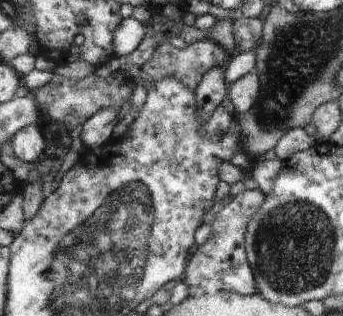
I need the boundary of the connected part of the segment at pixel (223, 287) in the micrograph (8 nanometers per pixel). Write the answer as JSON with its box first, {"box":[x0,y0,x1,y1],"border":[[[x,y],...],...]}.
{"box":[182,190,265,297],"border":[[[245,190],[233,197],[232,201],[212,214],[212,233],[196,253],[190,257],[189,267],[182,281],[186,283],[188,297],[214,296],[221,291],[239,293],[240,295],[258,294],[252,269],[248,265],[244,243],[246,227],[256,215],[260,205],[265,203],[265,194],[261,190]]]}

